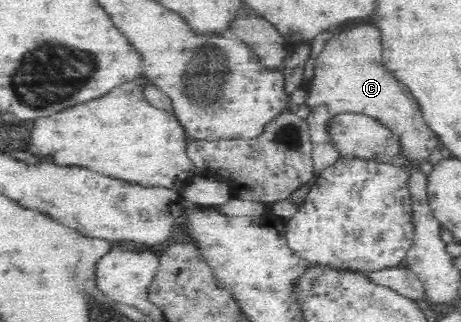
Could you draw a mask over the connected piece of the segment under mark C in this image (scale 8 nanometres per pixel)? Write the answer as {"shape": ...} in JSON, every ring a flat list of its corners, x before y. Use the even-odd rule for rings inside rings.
{"shape":[[364,24,352,27,352,30,336,38,330,38,326,42,326,48,316,60,316,72,308,86,308,98,305,102,310,109,305,121,309,126,313,149,313,177,310,182,289,196,288,200,295,205,303,204,306,194,322,170,343,157,340,155,337,143,333,141,330,130,330,122,338,114,365,113,366,116,380,121,392,135,398,136,399,156,403,160,419,164,428,160,432,150,440,148,438,136,426,124,412,94,406,90,406,86,402,86,402,82,394,80,394,76,380,62,382,62,382,42,380,42,380,32,374,26]]}

